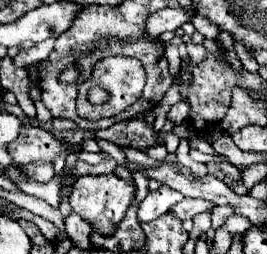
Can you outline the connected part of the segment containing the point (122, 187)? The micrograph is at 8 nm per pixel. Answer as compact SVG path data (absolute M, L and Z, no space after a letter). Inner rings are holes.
M100 174L100 176L82 176L74 184L74 192L70 196L72 210L88 220L88 224L104 236L110 236L116 230L116 224L124 218L130 202L136 196L136 184L122 180L116 174Z

